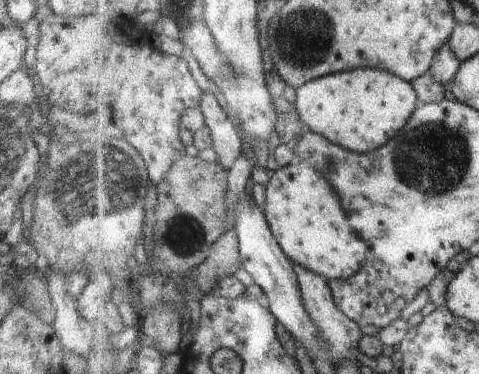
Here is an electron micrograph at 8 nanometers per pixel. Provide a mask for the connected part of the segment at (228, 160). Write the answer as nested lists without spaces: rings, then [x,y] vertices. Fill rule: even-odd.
[[[204,92],[201,109],[207,125],[213,132],[214,148],[219,154],[219,163],[230,170],[245,150],[245,144],[237,134],[237,126],[223,108],[223,104],[219,103],[219,98],[217,100],[212,92]]]

